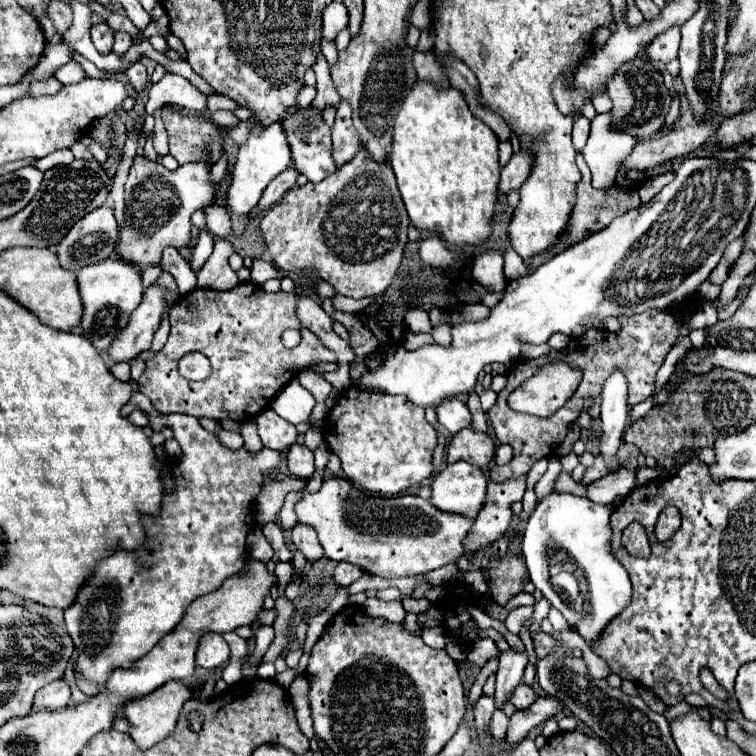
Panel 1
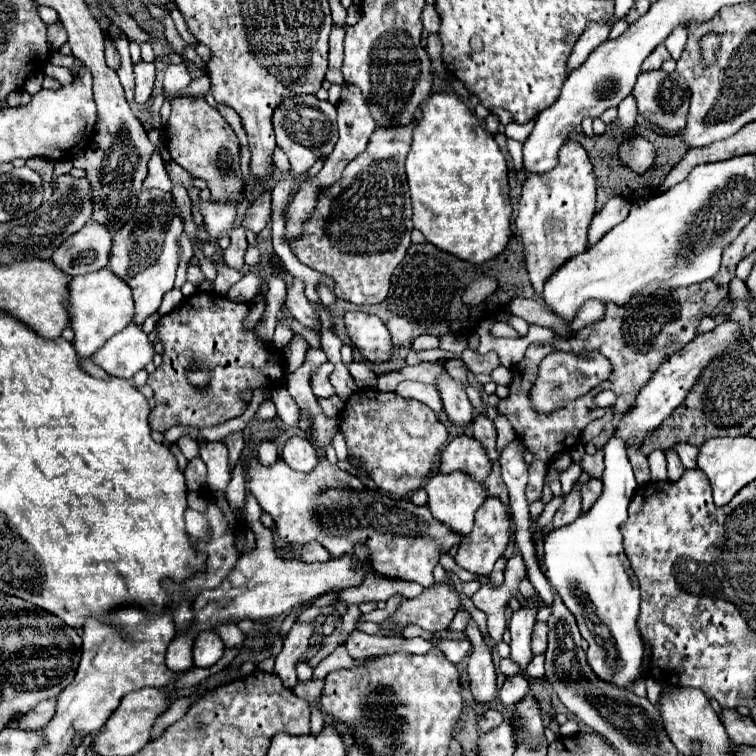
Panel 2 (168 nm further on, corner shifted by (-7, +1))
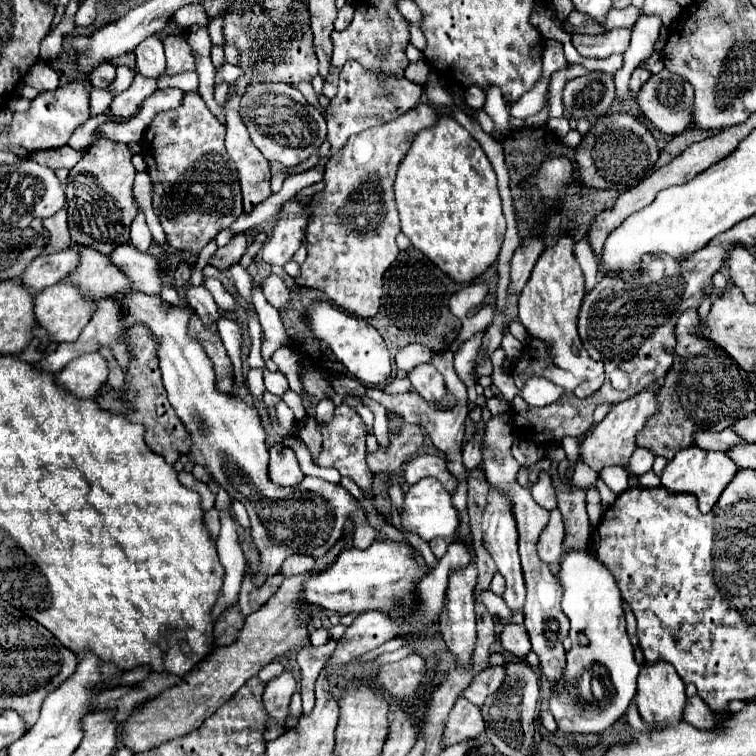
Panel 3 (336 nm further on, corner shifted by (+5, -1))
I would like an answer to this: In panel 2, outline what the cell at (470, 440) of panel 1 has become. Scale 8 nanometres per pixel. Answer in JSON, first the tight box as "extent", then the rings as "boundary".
{"extent":[440,436,490,482],"boundary":[[[458,436],[454,438],[440,456],[440,472],[450,474],[450,472],[464,472],[476,482],[484,482],[490,474],[490,460],[486,458],[484,448],[480,442],[476,442],[472,436]]]}

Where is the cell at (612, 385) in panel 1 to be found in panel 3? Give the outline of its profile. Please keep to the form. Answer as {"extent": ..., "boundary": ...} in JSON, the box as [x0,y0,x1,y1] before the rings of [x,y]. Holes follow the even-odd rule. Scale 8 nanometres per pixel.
{"extent":[550,546,640,734],"boundary":[[[586,546],[582,550],[566,550],[558,566],[552,570],[556,580],[560,582],[564,596],[562,596],[562,612],[570,620],[570,638],[572,638],[572,650],[568,652],[568,666],[564,672],[564,684],[554,692],[550,702],[550,712],[554,714],[558,726],[566,734],[576,732],[602,732],[608,726],[612,726],[628,708],[636,694],[636,678],[640,674],[640,664],[634,660],[634,648],[630,644],[628,632],[626,632],[626,620],[624,620],[624,606],[622,606],[622,594],[616,586],[616,578],[612,572],[600,562],[598,554]],[[592,666],[608,668],[610,674],[610,688],[612,698],[596,704],[586,704],[578,696],[576,682],[580,680],[584,668]],[[572,698],[574,702],[586,706],[586,722],[572,722]]]}

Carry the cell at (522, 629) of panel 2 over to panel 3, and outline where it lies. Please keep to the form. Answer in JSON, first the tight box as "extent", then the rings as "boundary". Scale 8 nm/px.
{"extent":[482,490,526,612],"boundary":[[[492,490],[488,494],[488,506],[482,514],[482,532],[484,532],[486,550],[492,554],[494,562],[498,566],[498,572],[506,578],[506,590],[504,590],[502,598],[506,600],[506,604],[512,612],[518,612],[524,608],[524,598],[526,598],[526,586],[524,586],[524,576],[522,576],[520,556],[518,556],[518,532],[516,532],[516,522],[512,516],[512,506],[498,490]]]}

